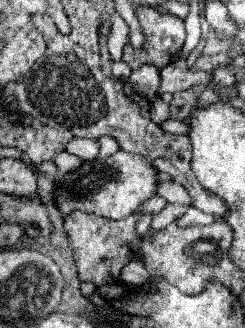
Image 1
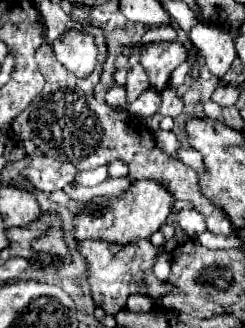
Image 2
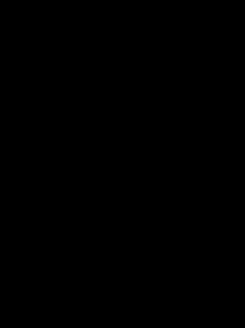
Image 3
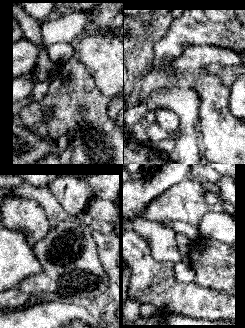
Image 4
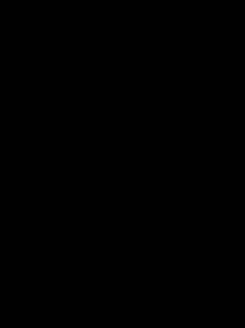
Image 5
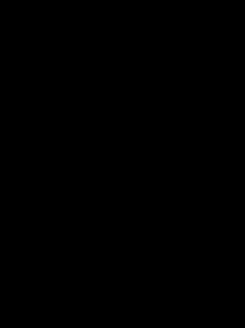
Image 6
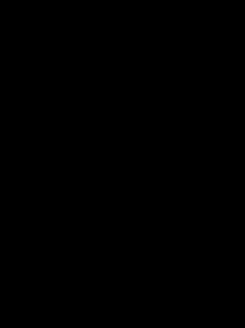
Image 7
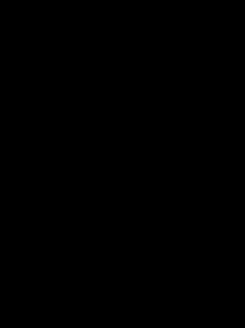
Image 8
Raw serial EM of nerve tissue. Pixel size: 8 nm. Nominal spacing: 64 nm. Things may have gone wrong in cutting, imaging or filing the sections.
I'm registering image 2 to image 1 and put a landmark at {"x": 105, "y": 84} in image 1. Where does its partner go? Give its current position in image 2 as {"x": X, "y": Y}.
{"x": 104, "y": 114}

